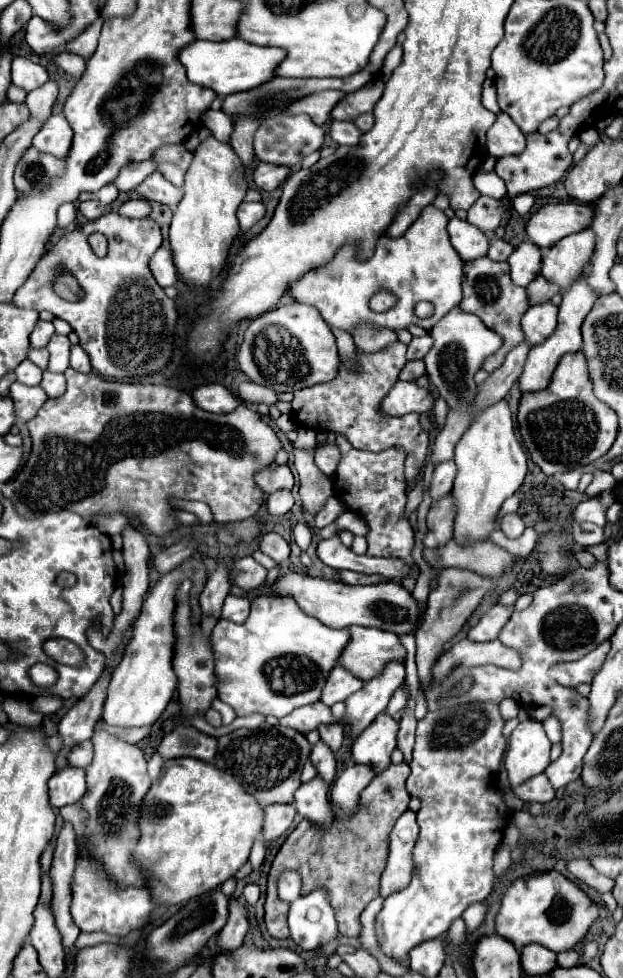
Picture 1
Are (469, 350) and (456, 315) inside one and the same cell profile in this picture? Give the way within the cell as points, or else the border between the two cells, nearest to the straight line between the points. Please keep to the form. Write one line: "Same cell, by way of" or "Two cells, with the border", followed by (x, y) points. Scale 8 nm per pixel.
Same cell, by way of (461, 332)

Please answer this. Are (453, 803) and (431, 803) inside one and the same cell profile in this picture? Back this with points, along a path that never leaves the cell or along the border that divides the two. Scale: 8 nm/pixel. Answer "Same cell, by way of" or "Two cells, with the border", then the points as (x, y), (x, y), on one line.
Same cell, by way of (442, 807)

